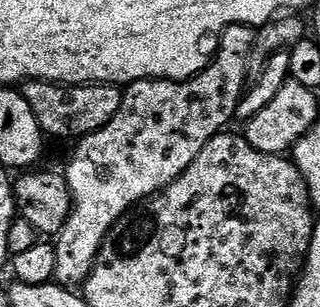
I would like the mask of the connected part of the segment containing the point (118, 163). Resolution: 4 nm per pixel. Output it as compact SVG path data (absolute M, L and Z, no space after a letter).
M234 23L231 27L226 27L220 32L218 41L218 51L215 53L213 59L210 60L205 69L198 75L193 75L191 79L141 79L135 83L129 84L122 92L122 104L116 117L112 117L112 121L108 121L108 125L104 125L104 129L100 129L96 133L87 135L77 140L78 152L70 159L70 164L64 167L64 174L66 177L66 184L70 190L70 216L66 219L64 229L58 236L54 243L54 252L56 253L56 273L54 279L62 285L74 285L70 283L78 283L78 285L85 284L87 277L90 275L90 270L94 267L96 257L102 248L102 242L108 232L113 229L114 224L122 220L123 215L130 214L139 206L138 203L149 200L151 197L163 191L168 185L172 185L172 181L176 181L176 177L180 177L180 173L184 173L184 169L188 169L188 165L192 165L192 161L196 161L196 157L200 157L200 149L204 149L204 145L208 145L208 141L212 141L212 137L223 134L227 130L226 127L230 122L235 122L238 113L238 102L242 100L244 92L248 87L248 72L250 69L250 50L254 44L255 28L246 27L243 23Z

